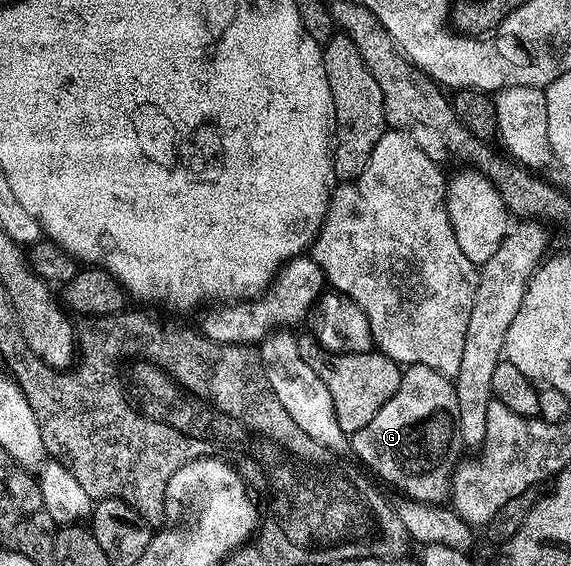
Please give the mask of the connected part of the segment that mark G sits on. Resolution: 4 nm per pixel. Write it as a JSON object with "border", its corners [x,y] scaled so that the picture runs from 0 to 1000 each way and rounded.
{"border":[[[723,641],[709,647],[701,664],[697,694],[690,694],[690,701],[683,701],[683,708],[676,708],[676,716],[662,723],[655,744],[648,744],[641,758],[627,758],[627,765],[613,772],[613,797],[616,790],[618,800],[625,804],[622,809],[667,855],[688,853],[690,859],[702,860],[722,880],[716,883],[736,892],[776,890],[792,871],[792,841],[799,837],[800,823],[807,816],[806,797],[809,799],[802,694],[797,693],[797,684],[797,675],[786,664],[746,645]]]}

